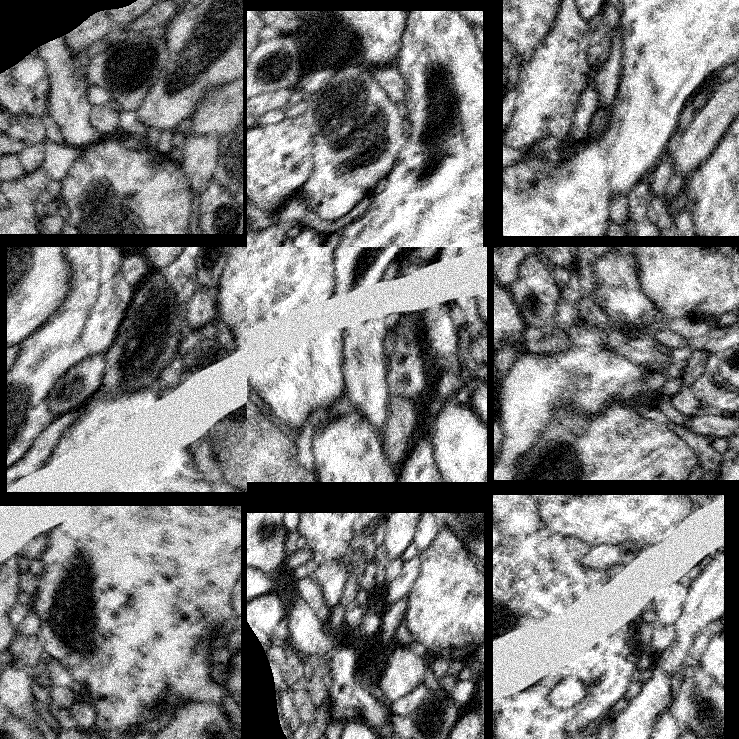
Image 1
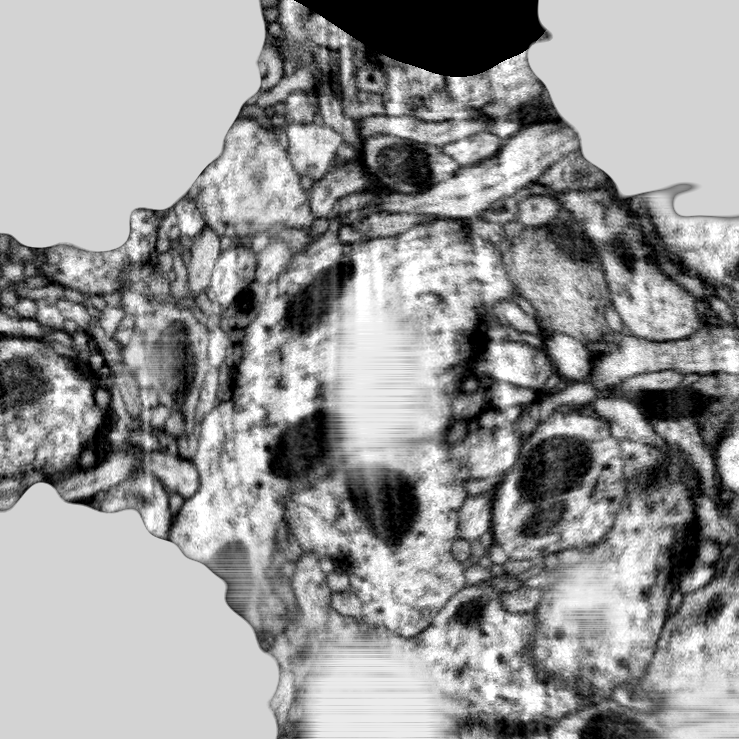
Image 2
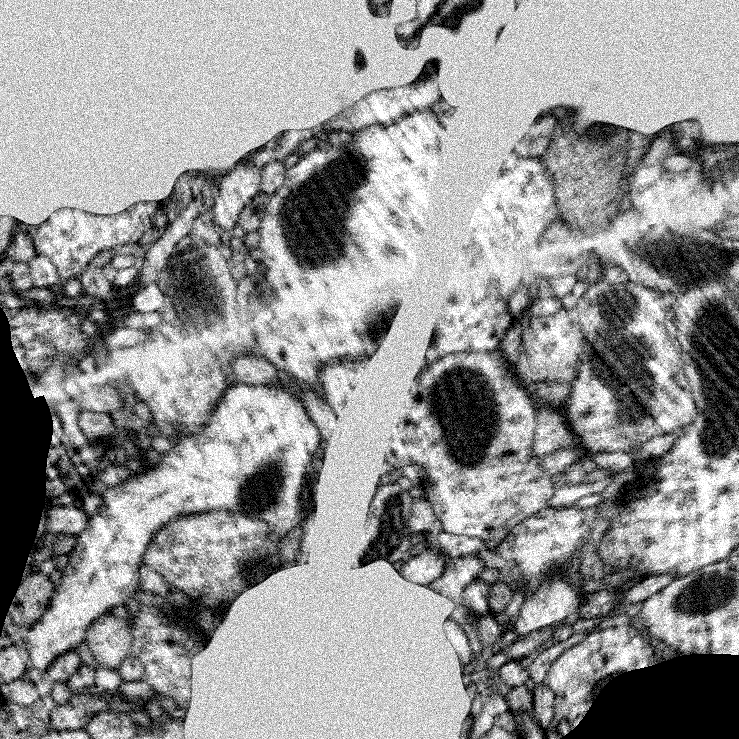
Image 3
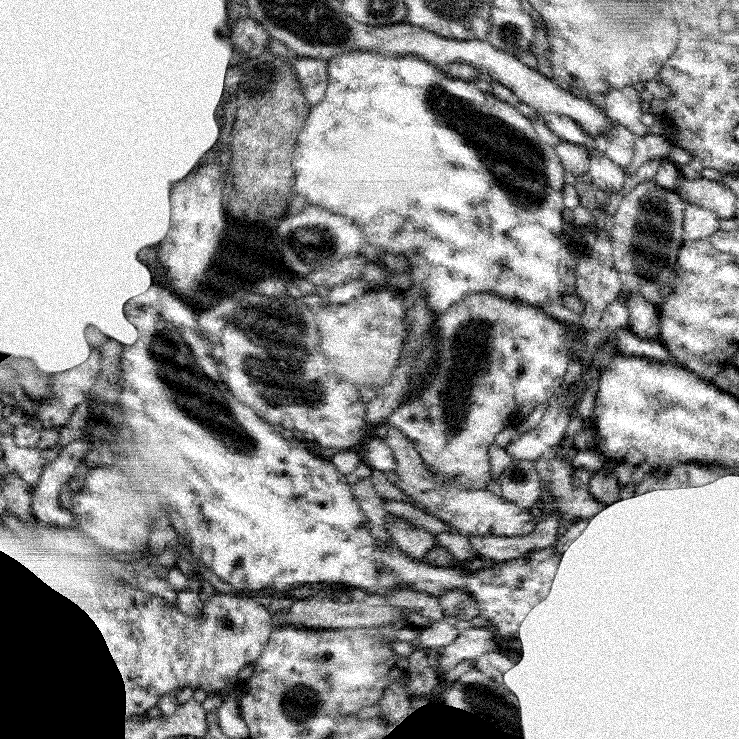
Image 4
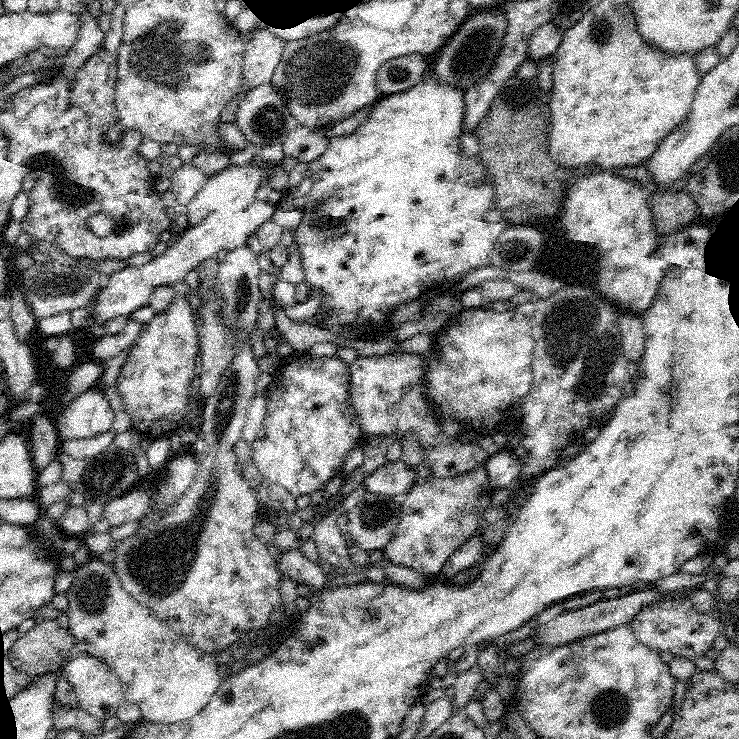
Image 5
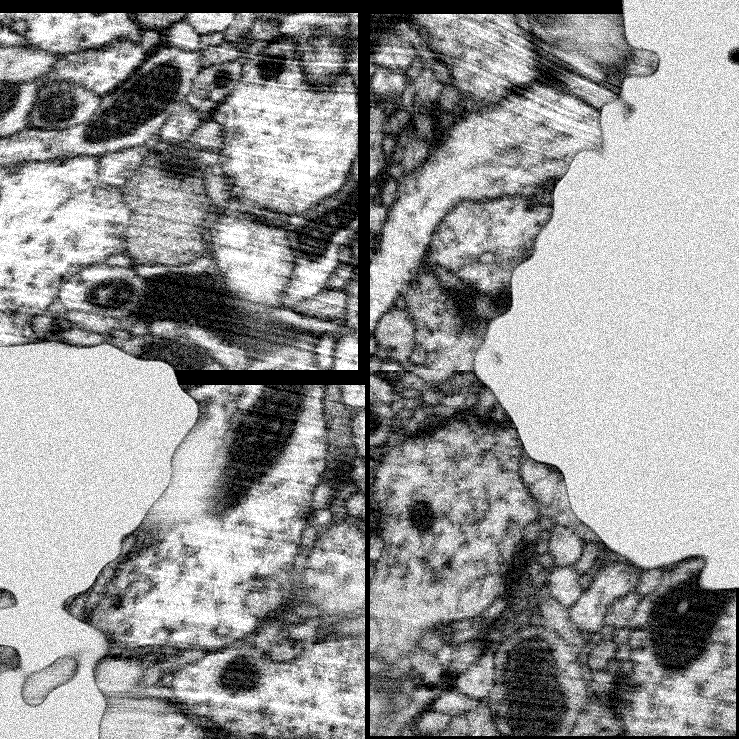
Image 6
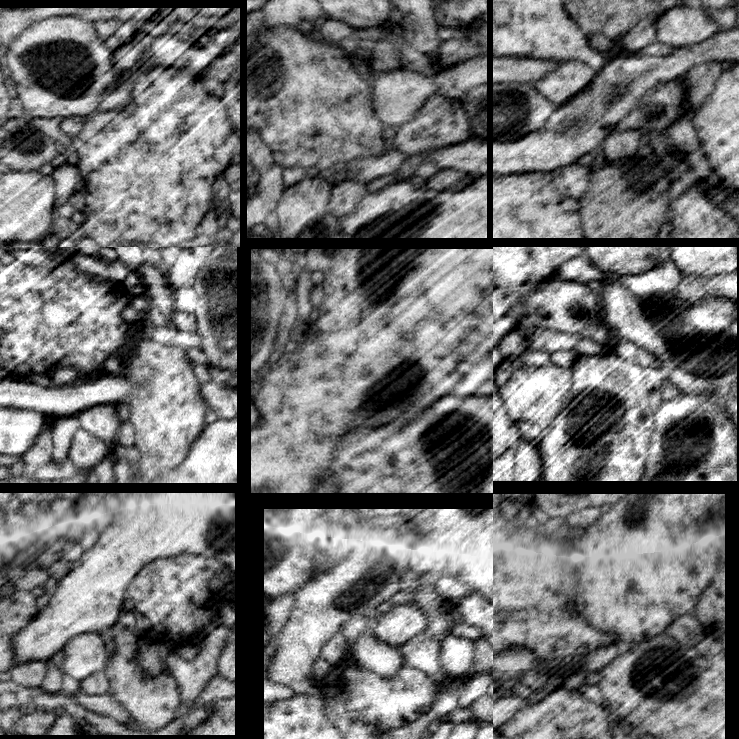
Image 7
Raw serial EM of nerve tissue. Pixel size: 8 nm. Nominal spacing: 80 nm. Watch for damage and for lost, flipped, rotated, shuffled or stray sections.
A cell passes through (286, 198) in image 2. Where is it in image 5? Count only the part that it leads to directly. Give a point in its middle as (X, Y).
(181, 64)

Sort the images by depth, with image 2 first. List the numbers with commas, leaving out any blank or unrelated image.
2, 7, 3, 6, 4, 1, 5

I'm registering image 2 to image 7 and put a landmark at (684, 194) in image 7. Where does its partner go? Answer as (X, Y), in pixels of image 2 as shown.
(621, 270)

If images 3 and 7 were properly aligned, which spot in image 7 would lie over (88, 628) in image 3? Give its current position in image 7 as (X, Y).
(65, 641)

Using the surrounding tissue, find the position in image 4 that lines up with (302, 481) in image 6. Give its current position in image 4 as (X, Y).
(148, 424)

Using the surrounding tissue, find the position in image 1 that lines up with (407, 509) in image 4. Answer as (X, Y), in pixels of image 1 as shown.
(596, 62)

